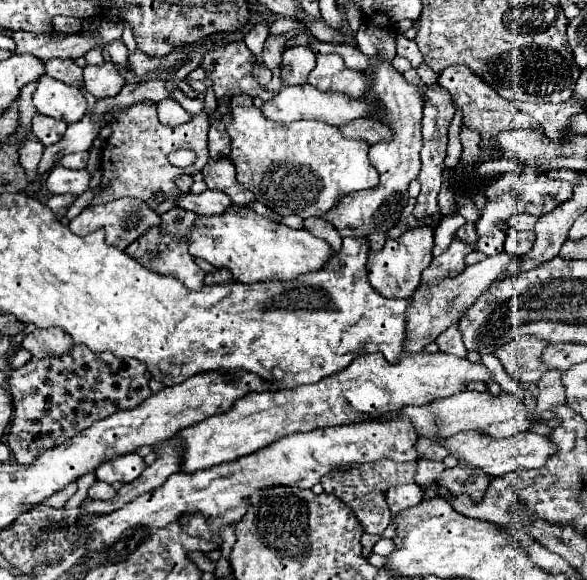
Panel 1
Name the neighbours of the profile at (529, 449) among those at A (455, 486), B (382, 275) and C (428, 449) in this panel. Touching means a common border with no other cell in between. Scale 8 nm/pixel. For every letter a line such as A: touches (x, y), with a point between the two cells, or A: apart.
A: touches (476, 467)
B: apart
C: touches (445, 446)

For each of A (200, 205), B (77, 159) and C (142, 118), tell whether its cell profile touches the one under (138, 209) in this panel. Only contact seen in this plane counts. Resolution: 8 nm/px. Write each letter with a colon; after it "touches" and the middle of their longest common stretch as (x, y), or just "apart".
A: apart
B: apart
C: touches (133, 197)

